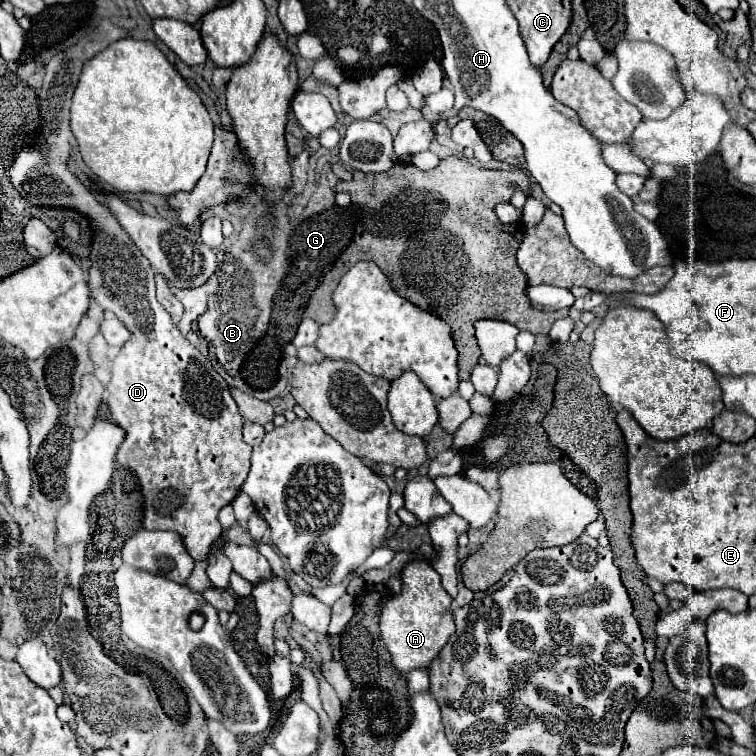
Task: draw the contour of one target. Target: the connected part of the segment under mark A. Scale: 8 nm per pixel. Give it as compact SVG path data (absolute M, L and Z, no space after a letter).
M424 560L408 562L402 572L402 590L394 596L394 600L388 600L382 610L380 618L380 630L382 640L392 654L392 664L402 674L408 674L414 668L430 666L430 662L438 656L440 648L448 642L448 638L454 634L454 620L452 620L452 598L440 584L440 574Z

